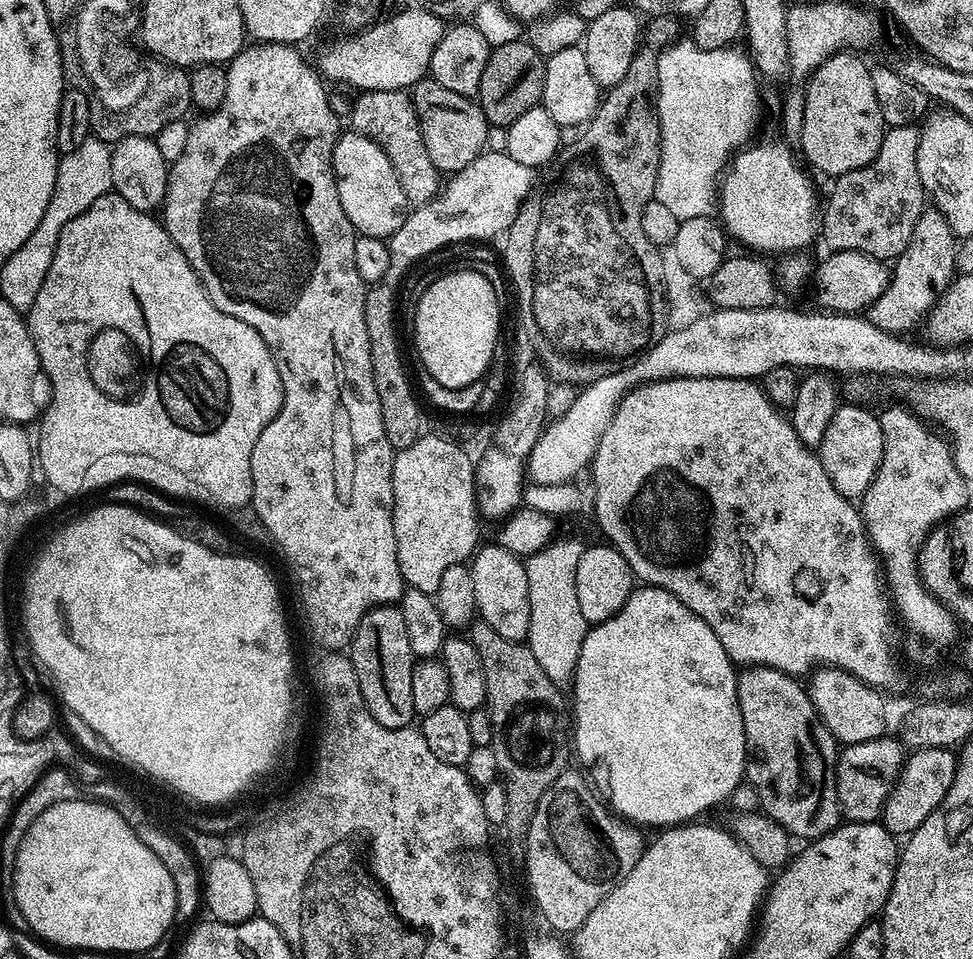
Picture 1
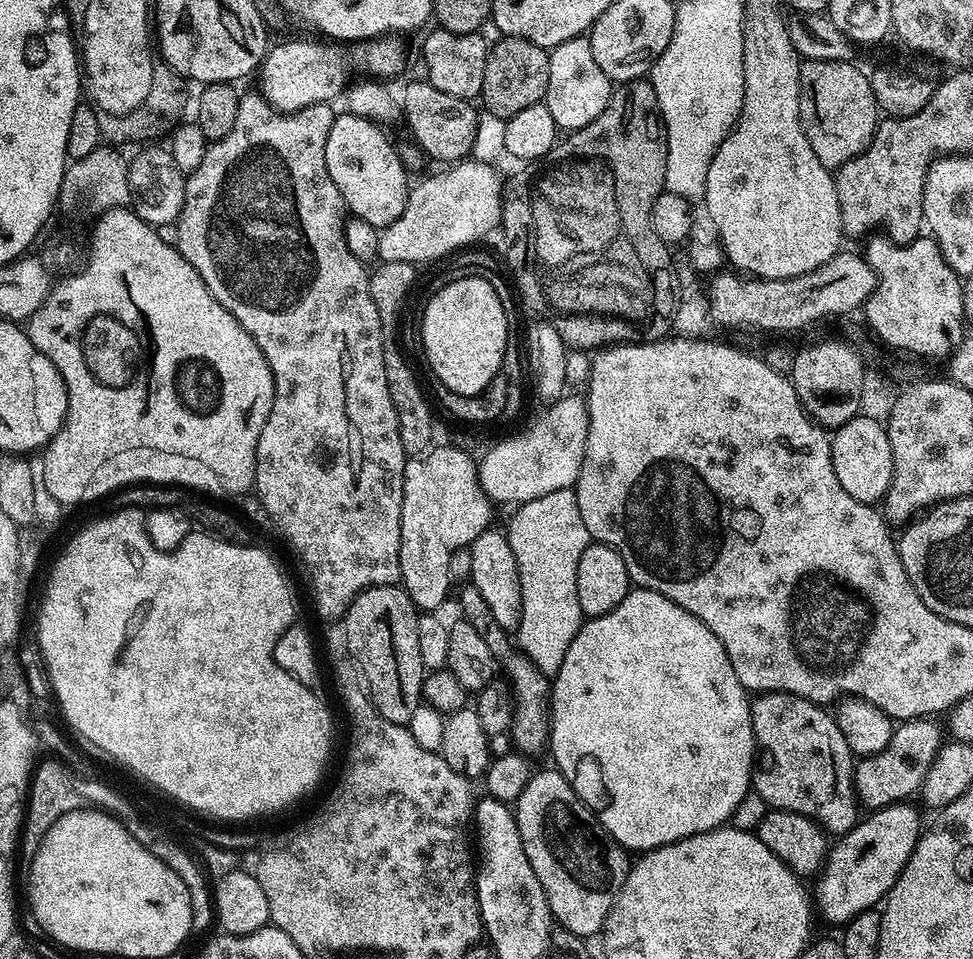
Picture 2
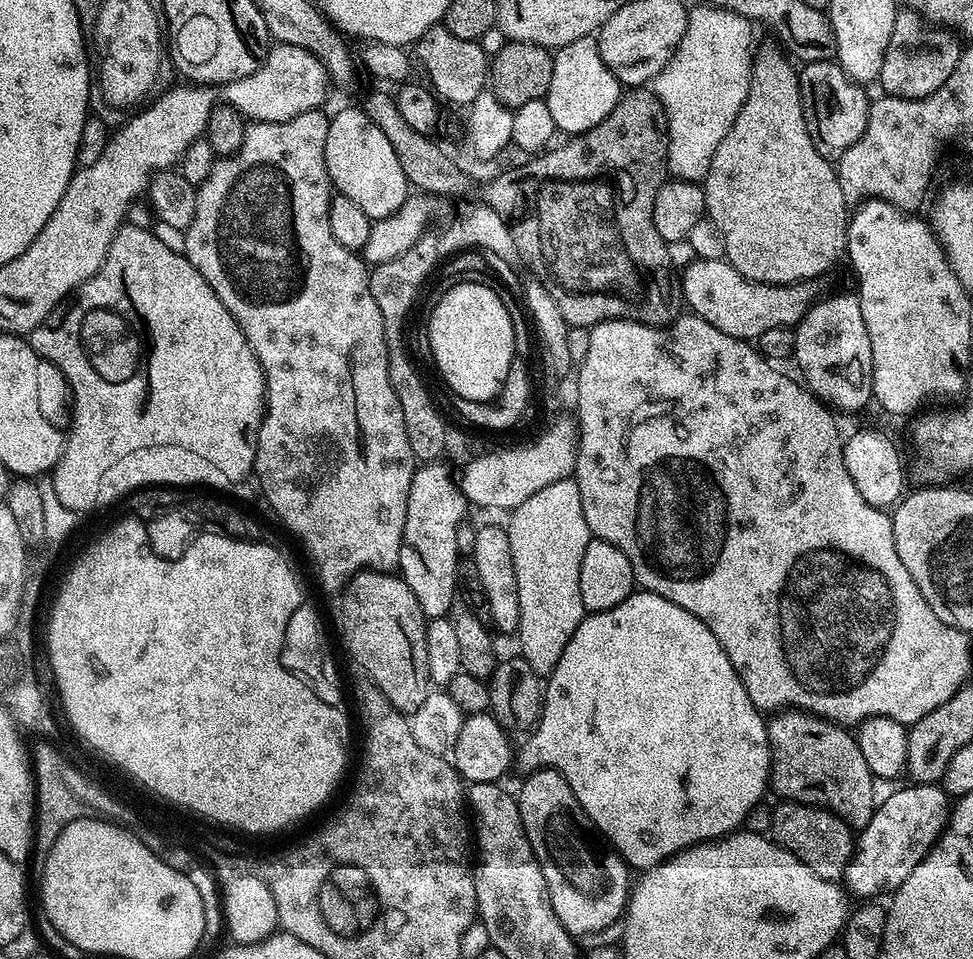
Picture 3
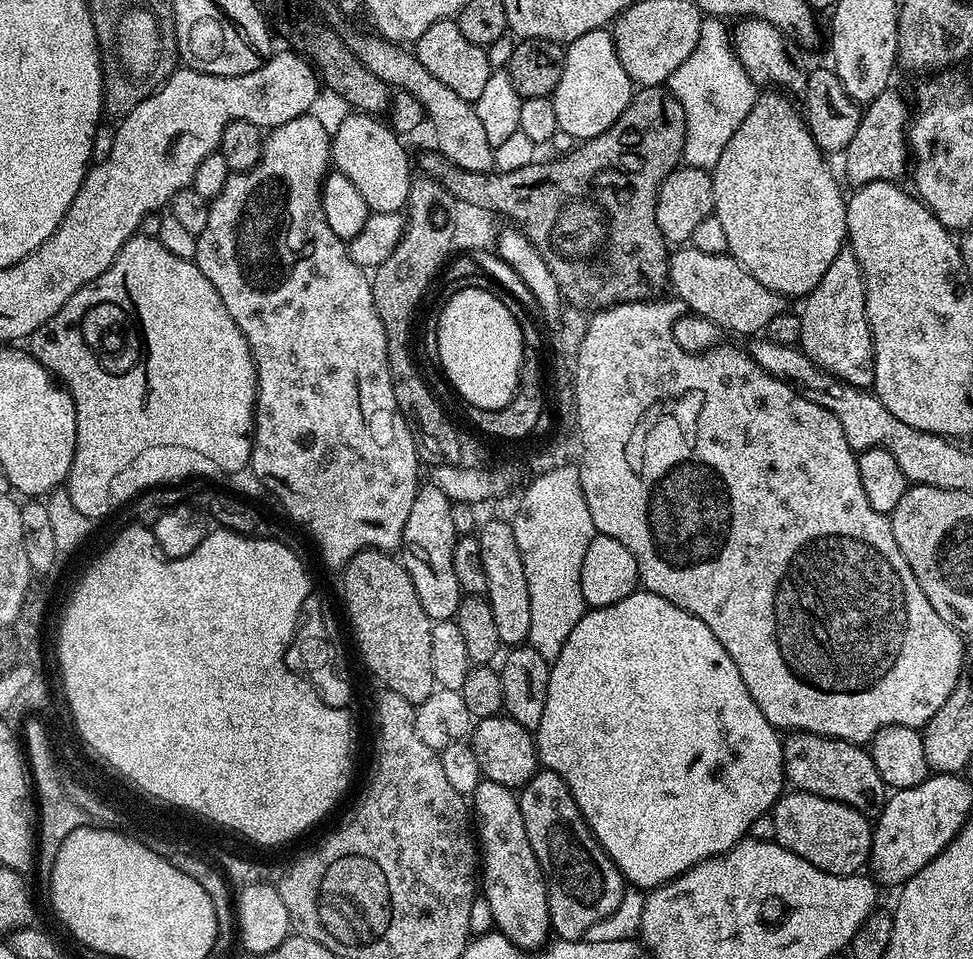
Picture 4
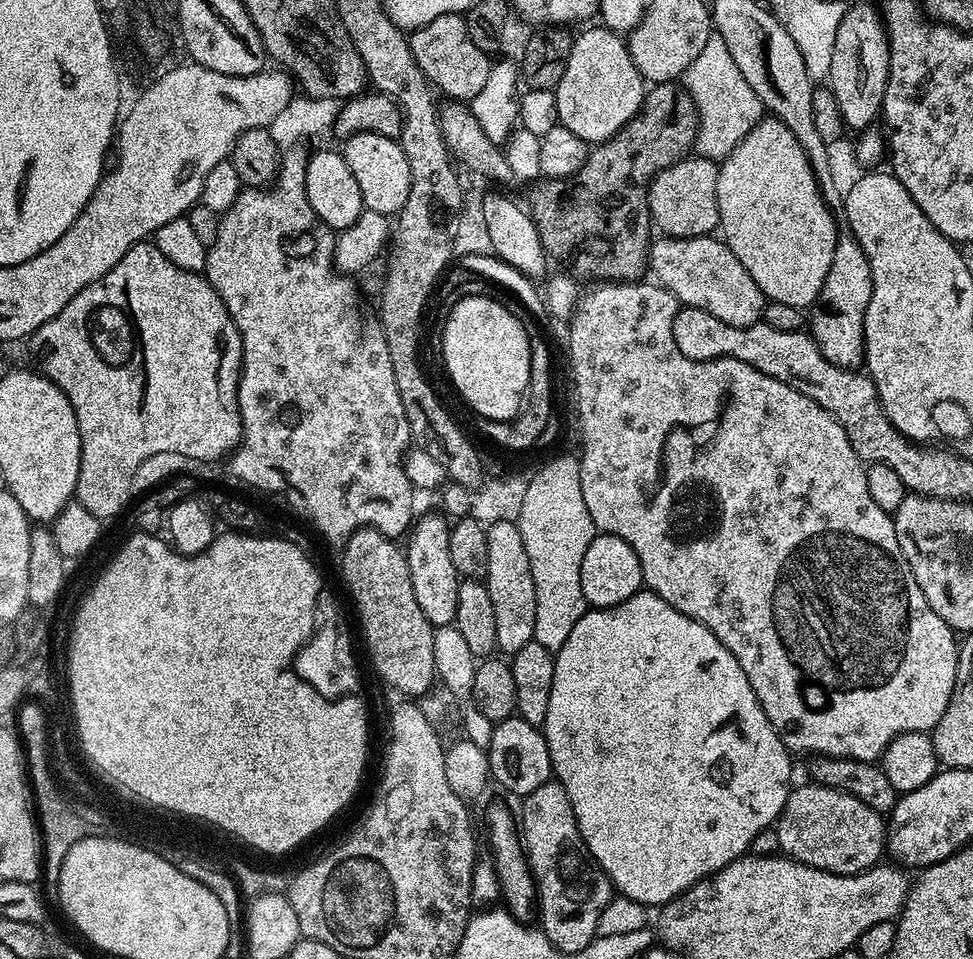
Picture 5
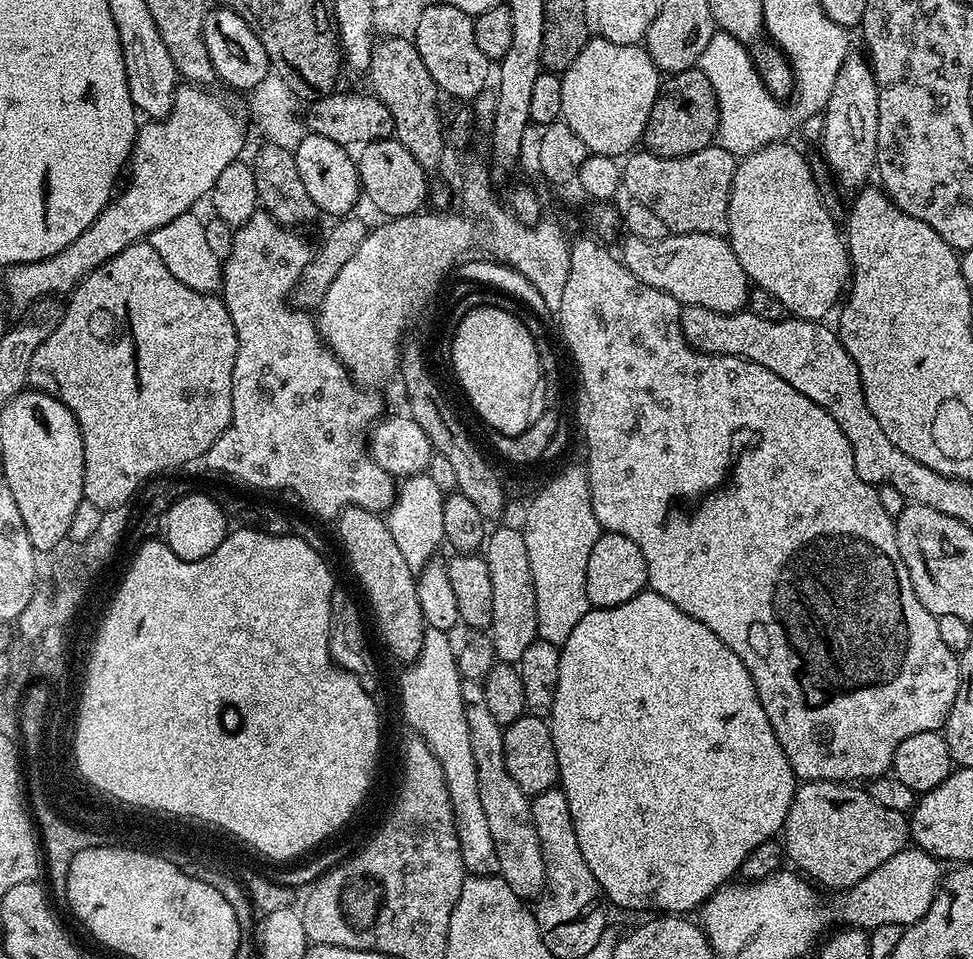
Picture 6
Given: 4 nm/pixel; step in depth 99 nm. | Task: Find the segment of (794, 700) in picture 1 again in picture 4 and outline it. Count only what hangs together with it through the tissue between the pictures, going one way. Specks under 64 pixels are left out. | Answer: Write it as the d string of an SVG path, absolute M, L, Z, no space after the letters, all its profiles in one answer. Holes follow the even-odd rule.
M792 732L783 737L782 743L784 774L795 791L818 794L865 814L876 814L883 808L886 785L867 747L809 732Z

